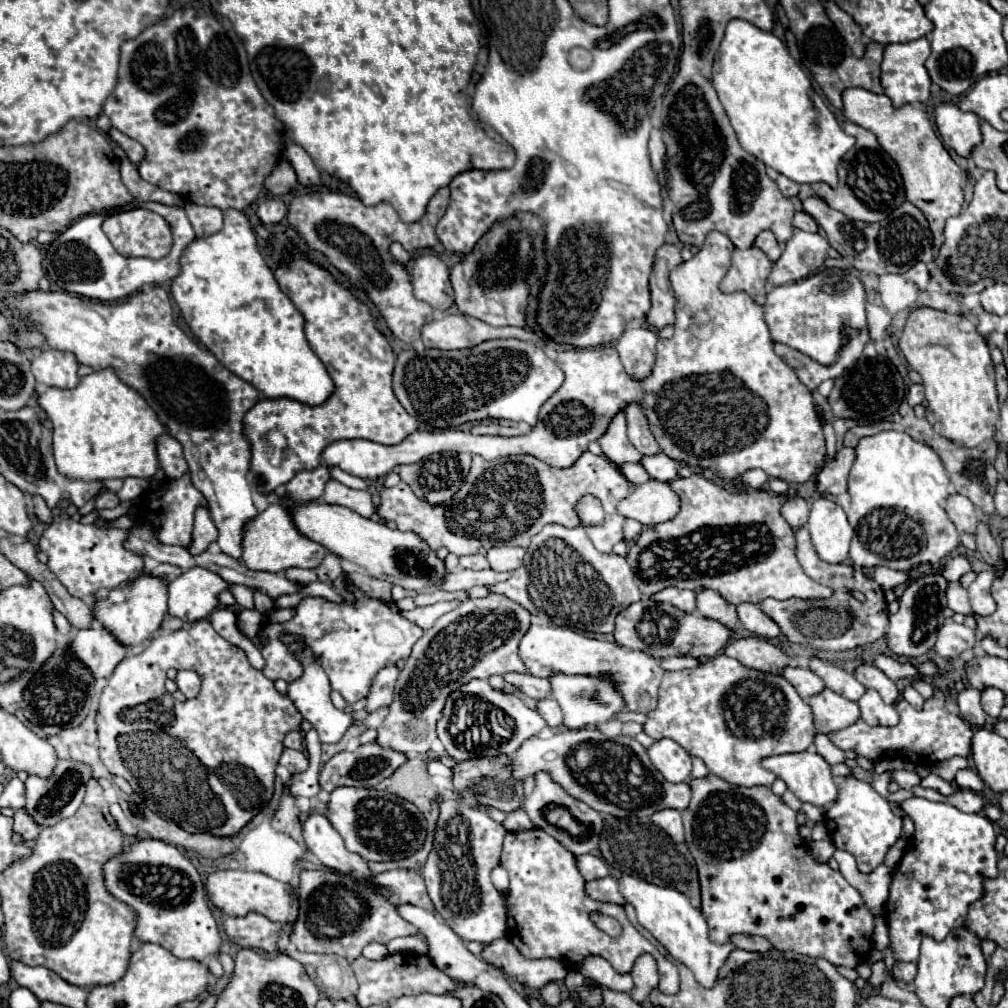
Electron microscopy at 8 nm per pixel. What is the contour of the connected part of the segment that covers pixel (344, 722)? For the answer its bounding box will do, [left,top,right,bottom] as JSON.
[288,639,354,743]

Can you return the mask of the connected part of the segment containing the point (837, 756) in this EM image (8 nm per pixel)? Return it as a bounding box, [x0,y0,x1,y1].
[816,735,844,765]

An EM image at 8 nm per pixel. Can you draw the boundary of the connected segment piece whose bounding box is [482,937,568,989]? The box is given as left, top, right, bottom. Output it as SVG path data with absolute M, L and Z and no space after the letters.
M498 939L484 947L482 959L496 965L504 973L516 977L524 987L540 989L546 983L562 981L568 973L568 967L564 961L558 959L526 959L510 939Z

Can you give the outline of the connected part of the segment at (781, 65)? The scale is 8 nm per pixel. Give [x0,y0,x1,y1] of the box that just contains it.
[712,19,856,187]

